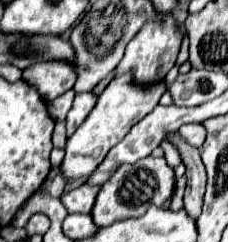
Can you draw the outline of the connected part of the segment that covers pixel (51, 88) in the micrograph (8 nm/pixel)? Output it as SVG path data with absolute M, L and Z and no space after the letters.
M40 62L26 68L22 78L38 90L42 100L52 102L54 98L72 90L76 82L76 70L64 62Z

